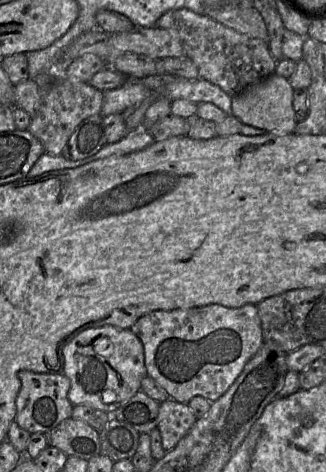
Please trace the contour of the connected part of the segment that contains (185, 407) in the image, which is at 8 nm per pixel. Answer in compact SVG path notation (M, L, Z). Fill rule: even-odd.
M168 398L159 404L157 428L162 437L163 448L168 452L187 435L197 417L187 403Z

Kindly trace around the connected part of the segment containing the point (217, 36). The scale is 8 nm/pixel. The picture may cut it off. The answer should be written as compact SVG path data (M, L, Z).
M186 8L173 9L165 12L155 27L176 35L181 41L185 56L197 66L199 78L219 86L230 96L275 74L277 61L272 57L268 43L241 34L209 16Z

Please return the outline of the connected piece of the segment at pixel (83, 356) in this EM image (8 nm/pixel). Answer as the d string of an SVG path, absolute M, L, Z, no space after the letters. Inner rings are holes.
M113 325L85 328L63 345L62 354L63 373L71 382L70 402L106 411L111 417L141 389L141 381L147 376L143 344L129 328Z

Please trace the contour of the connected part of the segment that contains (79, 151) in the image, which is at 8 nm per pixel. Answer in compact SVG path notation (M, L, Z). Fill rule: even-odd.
M95 114L84 119L74 130L62 150L62 155L72 161L96 154L107 144L103 115Z

